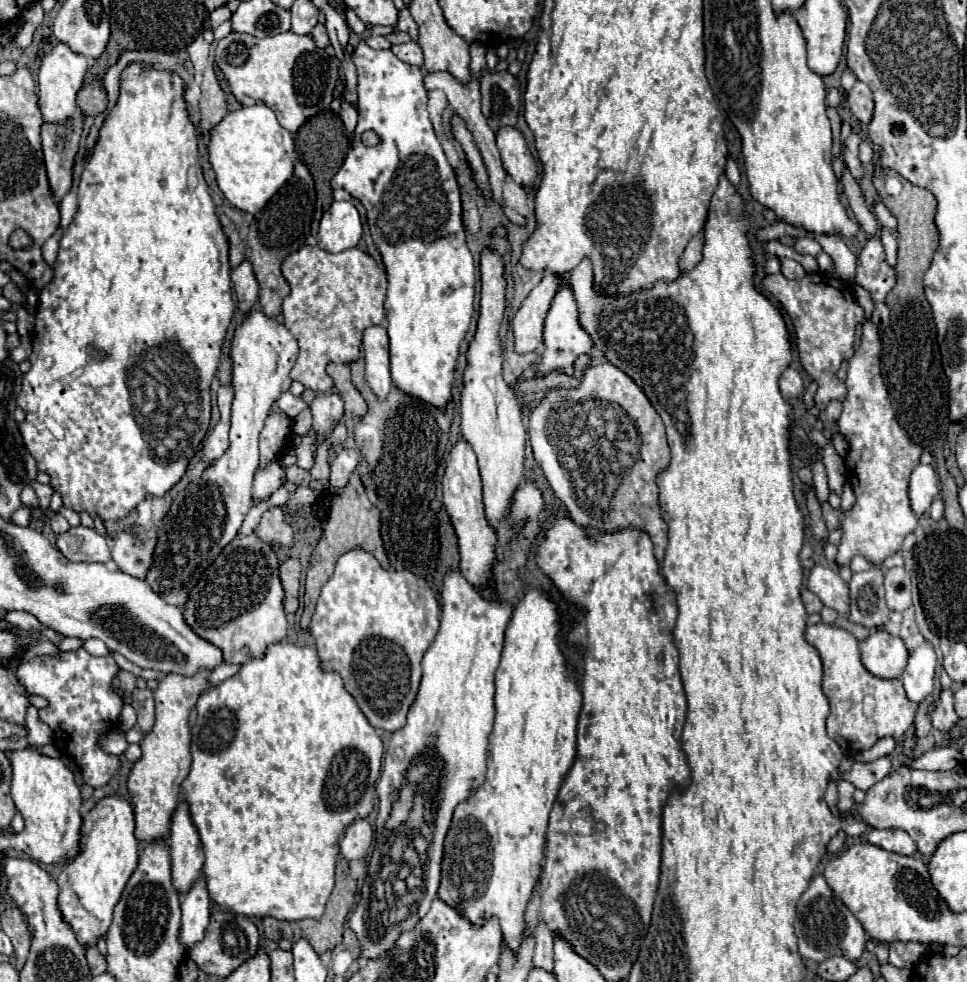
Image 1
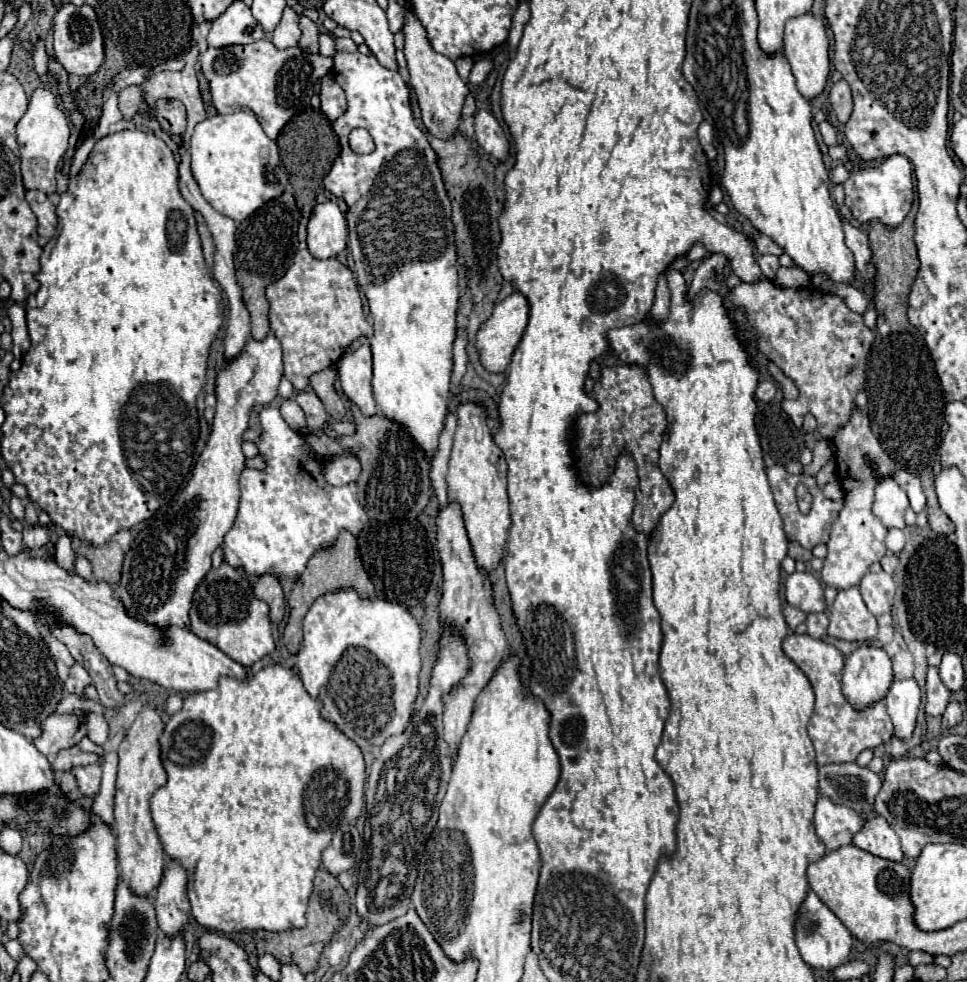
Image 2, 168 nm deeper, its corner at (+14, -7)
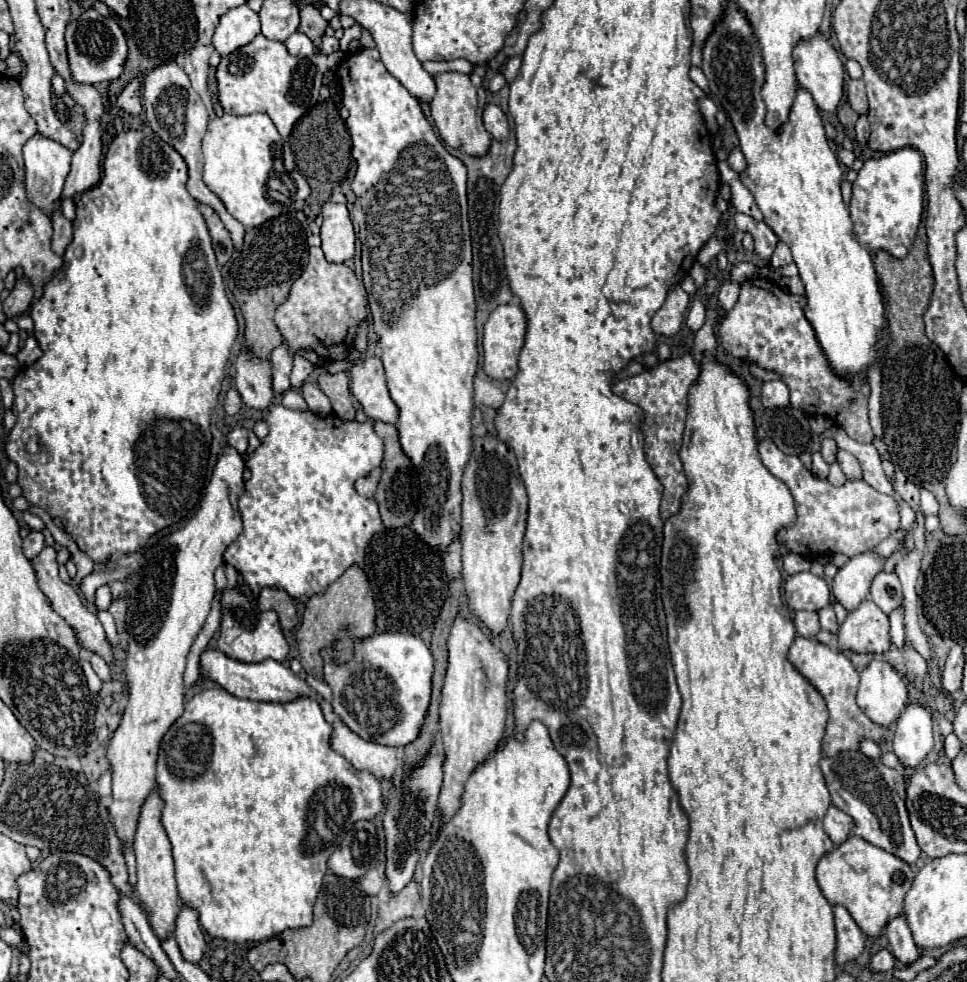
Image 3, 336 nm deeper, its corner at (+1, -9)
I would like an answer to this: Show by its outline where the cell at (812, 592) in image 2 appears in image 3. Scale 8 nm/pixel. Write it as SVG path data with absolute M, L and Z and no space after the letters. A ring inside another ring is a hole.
M800 572L786 578L784 598L792 610L820 610L830 604L830 588L824 578Z

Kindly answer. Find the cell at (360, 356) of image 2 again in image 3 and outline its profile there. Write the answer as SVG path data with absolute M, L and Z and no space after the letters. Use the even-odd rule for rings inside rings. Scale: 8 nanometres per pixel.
M378 356L356 362L350 368L350 390L362 404L364 414L370 420L382 420L386 424L398 422L398 406L390 398L384 378L384 366Z

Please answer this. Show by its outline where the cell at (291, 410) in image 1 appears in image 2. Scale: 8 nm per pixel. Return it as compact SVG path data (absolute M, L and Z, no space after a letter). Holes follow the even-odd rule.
M265 406L259 418L263 426L259 452L267 462L267 468L263 472L249 468L243 470L239 480L241 484L239 514L235 518L233 528L225 536L223 554L225 554L225 562L229 562L231 566L243 566L249 574L257 574L257 576L283 574L287 578L297 578L305 570L307 560L313 556L313 552L321 546L333 544L341 530L349 530L357 536L367 524L367 514L359 502L358 489L353 482L335 487L329 486L323 480L323 464L315 458L309 458L309 450L305 448L303 436L293 432L285 424L285 420L279 414L279 408Z

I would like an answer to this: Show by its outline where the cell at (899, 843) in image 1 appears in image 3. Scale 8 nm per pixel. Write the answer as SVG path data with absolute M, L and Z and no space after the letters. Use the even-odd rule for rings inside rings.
M860 750L838 752L840 756L820 760L832 804L846 812L852 820L852 834L868 840L870 844L898 856L906 864L916 864L922 850L918 848L910 818L906 812L906 780L900 770L888 768L882 760L870 760Z

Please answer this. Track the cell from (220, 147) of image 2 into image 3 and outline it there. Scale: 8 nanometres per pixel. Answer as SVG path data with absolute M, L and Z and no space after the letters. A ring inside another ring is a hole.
M222 114L222 116L216 116L214 120L208 122L208 132L206 132L204 140L202 140L202 152L204 152L204 184L224 202L226 210L228 210L240 224L244 224L246 228L256 228L256 226L264 224L266 220L270 220L270 218L282 214L284 206L288 206L288 204L290 204L290 210L300 210L304 198L310 194L310 192L308 192L308 182L302 180L302 176L300 176L300 180L294 178L292 170L296 170L296 164L294 164L292 158L288 158L288 156L292 156L292 154L290 154L290 148L288 148L288 142L284 142L284 140L280 138L280 134L278 134L274 122L272 122L270 116L266 116L266 114L248 114L248 116ZM276 152L278 152L278 156L286 158L284 162L286 162L288 176L294 178L294 182L296 182L296 186L298 186L294 192L290 190L290 196L288 196L288 200L284 200L284 202L278 200L278 198L272 198L272 200L268 198L268 180L270 180L272 170L274 170Z

